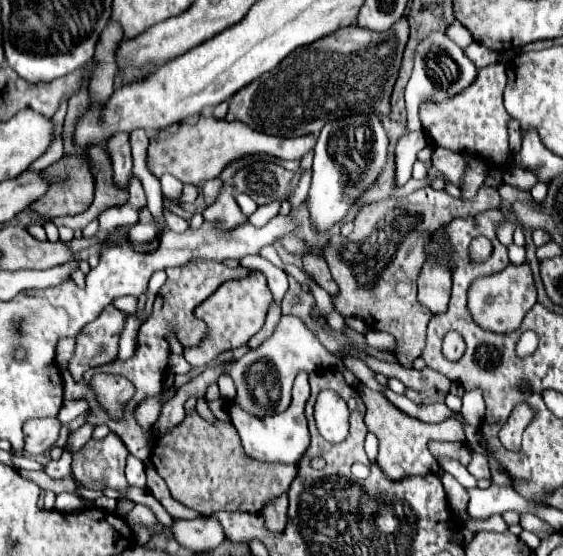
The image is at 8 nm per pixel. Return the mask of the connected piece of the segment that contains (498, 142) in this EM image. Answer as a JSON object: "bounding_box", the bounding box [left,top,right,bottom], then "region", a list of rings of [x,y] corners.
{"bounding_box":[420,64,512,167],"region":[[[502,64],[488,65],[484,69],[478,71],[478,81],[474,81],[474,85],[470,85],[470,89],[466,89],[466,93],[460,93],[458,97],[452,97],[450,101],[442,101],[438,105],[434,103],[426,103],[420,109],[420,119],[424,125],[424,131],[440,145],[440,147],[448,147],[452,151],[464,151],[464,149],[472,149],[478,155],[482,155],[484,161],[488,161],[494,167],[504,167],[510,163],[510,149],[508,149],[508,121],[512,119],[508,115],[508,111],[504,109],[503,93],[506,87],[506,66]]]}

